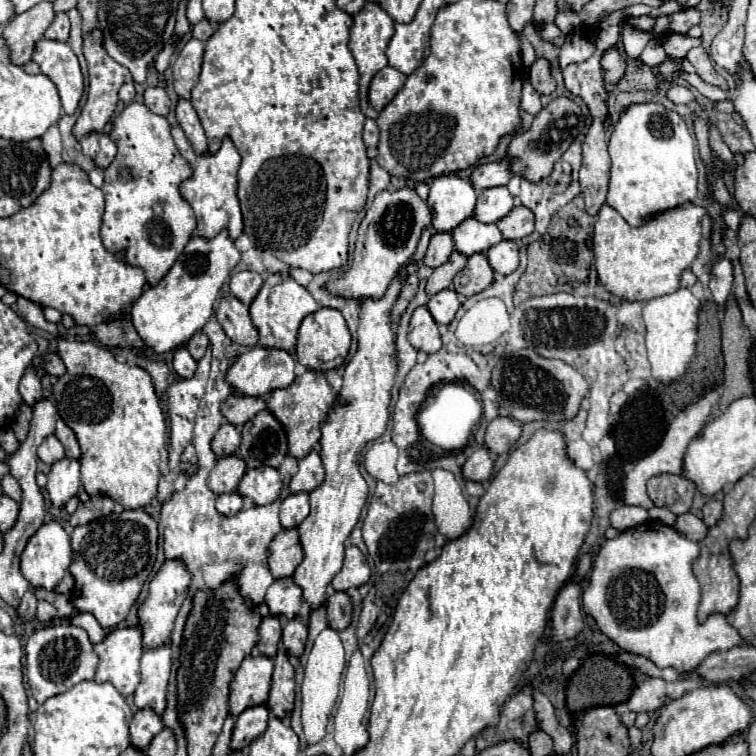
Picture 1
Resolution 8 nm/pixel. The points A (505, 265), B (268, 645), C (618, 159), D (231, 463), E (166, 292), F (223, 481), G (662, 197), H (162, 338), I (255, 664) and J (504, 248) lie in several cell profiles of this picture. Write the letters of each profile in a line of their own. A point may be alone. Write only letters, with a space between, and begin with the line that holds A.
A J
B
C G
D F
E H
I

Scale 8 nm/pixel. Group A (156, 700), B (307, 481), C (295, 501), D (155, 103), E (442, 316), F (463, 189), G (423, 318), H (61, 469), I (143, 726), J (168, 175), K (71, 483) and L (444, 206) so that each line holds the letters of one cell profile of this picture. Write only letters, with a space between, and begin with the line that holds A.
A
B
C
D
E
F L
G
H K
I
J

